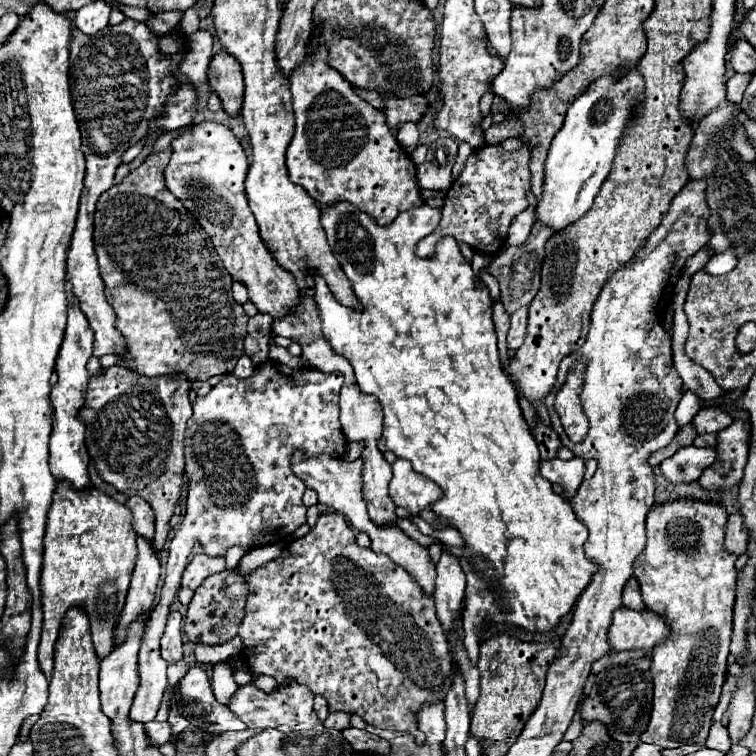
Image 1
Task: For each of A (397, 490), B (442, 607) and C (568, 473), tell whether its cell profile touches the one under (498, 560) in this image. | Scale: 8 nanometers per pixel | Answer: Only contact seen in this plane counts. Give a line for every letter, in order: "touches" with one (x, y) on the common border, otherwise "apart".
A: touches (426, 476)
B: touches (465, 578)
C: touches (543, 476)

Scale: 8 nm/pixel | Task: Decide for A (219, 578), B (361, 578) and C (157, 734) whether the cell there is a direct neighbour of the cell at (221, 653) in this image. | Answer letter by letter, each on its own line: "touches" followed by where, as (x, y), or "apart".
A: touches (217, 643)
B: touches (242, 642)
C: apart

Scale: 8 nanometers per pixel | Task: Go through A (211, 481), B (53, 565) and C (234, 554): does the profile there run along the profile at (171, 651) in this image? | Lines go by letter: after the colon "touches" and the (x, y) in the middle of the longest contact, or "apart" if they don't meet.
A: touches (160, 639)
B: apart
C: apart

